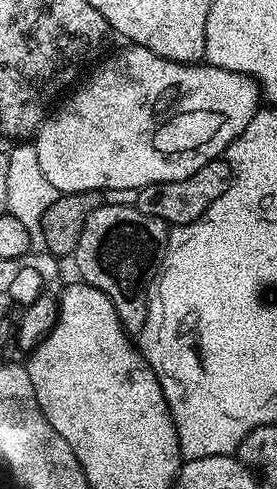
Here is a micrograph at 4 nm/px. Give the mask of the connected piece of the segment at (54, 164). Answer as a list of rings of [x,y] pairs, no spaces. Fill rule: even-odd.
[[[130,45],[125,49],[127,51],[123,55],[99,62],[75,86],[72,97],[53,115],[47,116],[35,134],[34,144],[40,169],[59,194],[86,191],[105,193],[116,189],[128,189],[134,193],[138,188],[153,183],[192,177],[196,169],[219,158],[232,145],[232,141],[236,141],[236,137],[248,129],[248,121],[252,121],[254,114],[260,110],[259,84],[248,75],[201,62],[168,61],[152,53],[152,49],[143,47]]]

